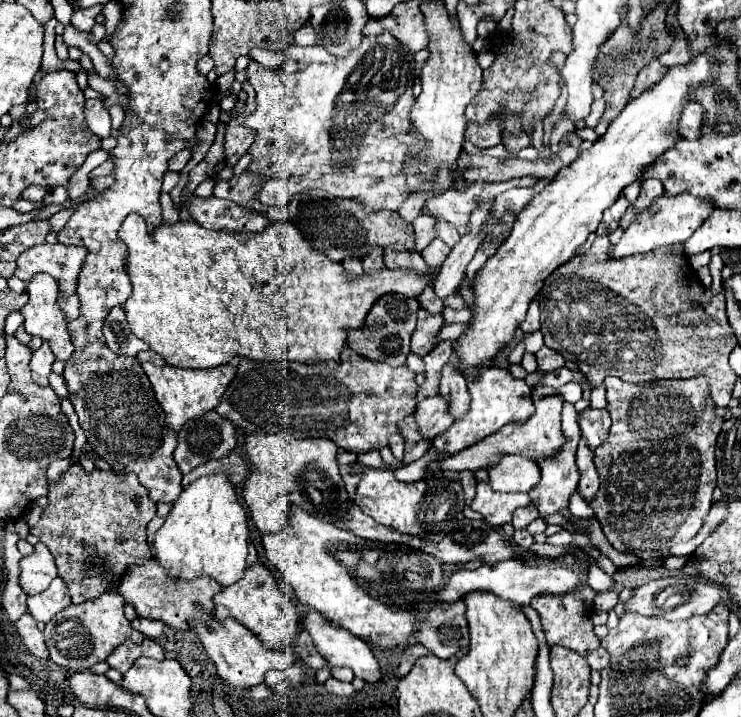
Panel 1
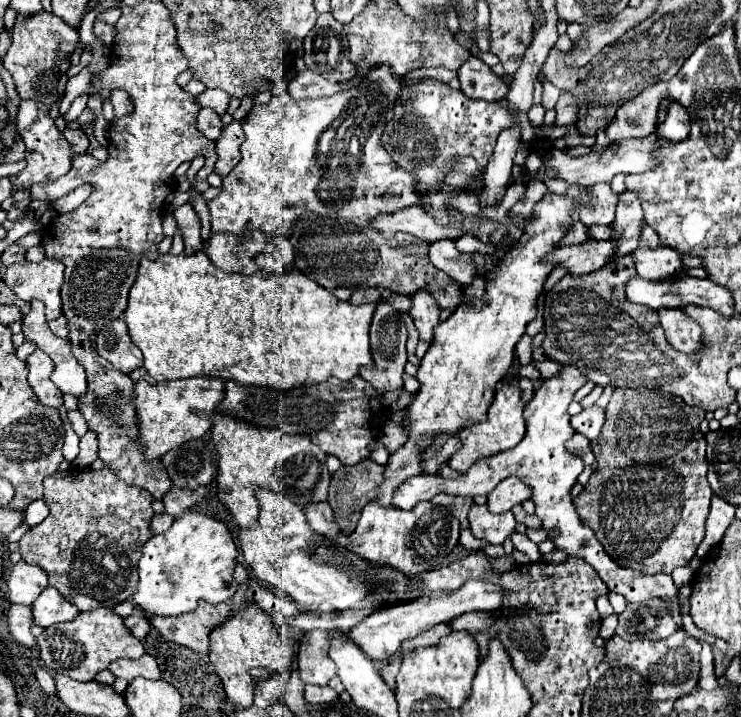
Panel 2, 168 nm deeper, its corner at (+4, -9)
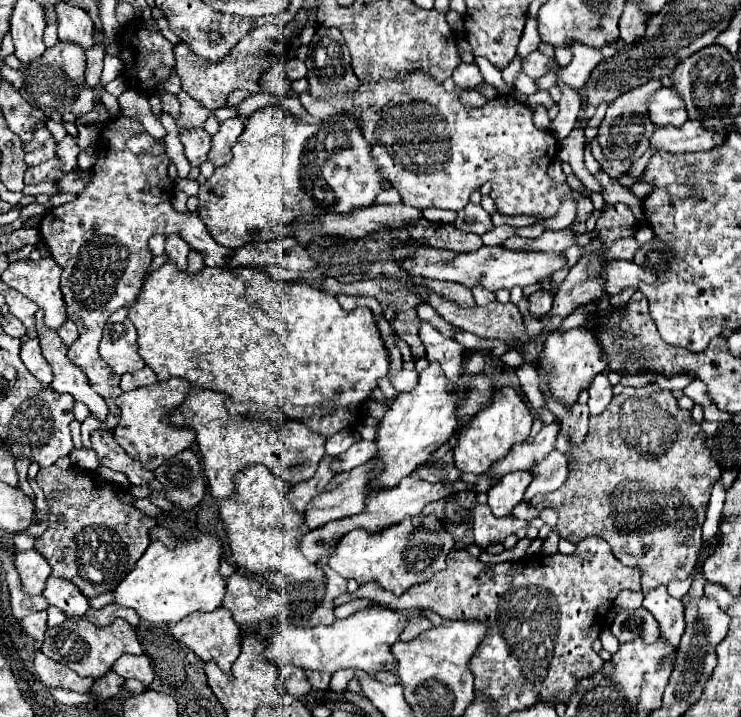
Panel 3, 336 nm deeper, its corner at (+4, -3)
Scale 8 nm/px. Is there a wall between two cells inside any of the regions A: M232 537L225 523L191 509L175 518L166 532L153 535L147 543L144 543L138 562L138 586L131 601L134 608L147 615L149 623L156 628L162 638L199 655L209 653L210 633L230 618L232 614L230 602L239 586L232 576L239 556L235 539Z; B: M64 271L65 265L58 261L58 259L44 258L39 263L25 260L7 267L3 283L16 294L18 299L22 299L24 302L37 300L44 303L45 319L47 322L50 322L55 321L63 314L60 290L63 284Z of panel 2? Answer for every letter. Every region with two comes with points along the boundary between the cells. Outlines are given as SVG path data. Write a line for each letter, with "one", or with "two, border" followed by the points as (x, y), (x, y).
A: two, border (229, 603), (213, 604), (201, 600), (195, 609), (182, 614), (153, 614), (148, 617)
B: one

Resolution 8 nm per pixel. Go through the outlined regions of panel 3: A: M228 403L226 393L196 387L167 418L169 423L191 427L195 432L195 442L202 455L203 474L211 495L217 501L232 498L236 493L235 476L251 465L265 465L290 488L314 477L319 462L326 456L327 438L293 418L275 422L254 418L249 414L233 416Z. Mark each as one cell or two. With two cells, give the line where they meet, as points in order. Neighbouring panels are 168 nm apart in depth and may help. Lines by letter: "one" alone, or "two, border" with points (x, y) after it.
A: one

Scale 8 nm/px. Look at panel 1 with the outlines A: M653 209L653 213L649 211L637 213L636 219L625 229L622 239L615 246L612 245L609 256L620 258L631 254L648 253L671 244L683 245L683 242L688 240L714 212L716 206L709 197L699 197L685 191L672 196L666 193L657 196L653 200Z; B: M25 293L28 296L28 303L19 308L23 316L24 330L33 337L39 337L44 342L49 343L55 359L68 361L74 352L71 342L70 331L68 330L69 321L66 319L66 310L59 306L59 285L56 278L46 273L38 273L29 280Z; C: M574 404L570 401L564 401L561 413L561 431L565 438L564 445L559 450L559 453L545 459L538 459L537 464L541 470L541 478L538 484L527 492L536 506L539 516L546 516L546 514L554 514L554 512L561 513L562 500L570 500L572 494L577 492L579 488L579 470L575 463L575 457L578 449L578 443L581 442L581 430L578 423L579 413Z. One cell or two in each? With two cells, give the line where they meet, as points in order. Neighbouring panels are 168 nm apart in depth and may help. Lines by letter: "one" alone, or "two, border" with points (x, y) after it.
A: one
B: one
C: one

